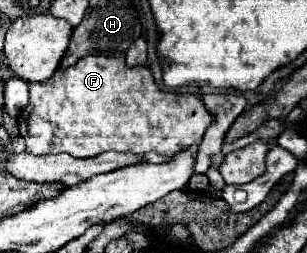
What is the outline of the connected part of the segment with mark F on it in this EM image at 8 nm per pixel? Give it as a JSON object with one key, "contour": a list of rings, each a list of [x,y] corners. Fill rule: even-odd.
{"contour":[[[125,54],[85,56],[75,66],[57,70],[47,82],[29,84],[29,106],[21,112],[21,136],[29,154],[67,152],[93,158],[107,150],[173,156],[199,144],[211,124],[195,94],[161,90],[147,66],[127,66]]]}

